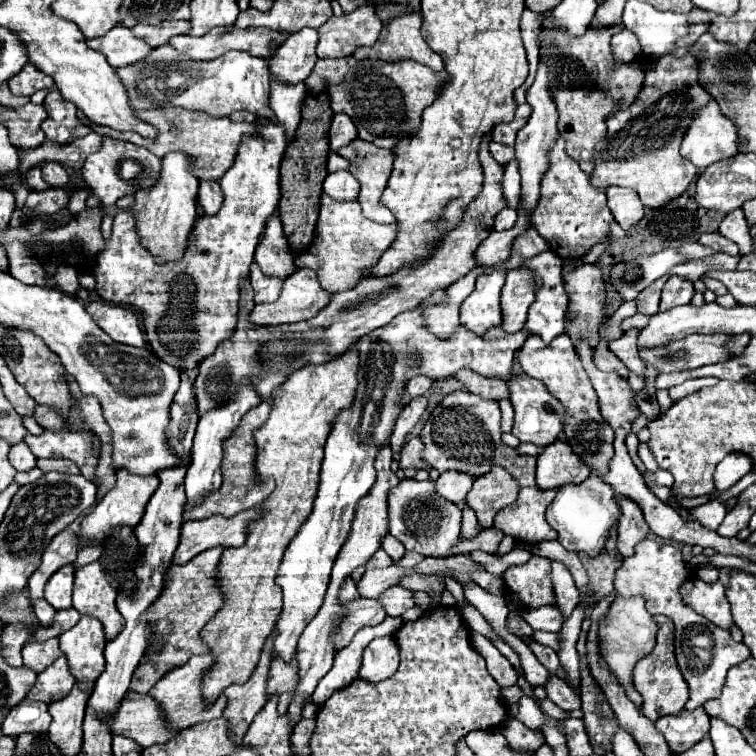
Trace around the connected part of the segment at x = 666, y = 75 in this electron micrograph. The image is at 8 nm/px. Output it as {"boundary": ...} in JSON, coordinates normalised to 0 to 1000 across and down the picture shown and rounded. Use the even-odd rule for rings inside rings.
{"boundary":[[[911,69],[877,74],[866,82],[866,90],[853,95],[845,130],[829,146],[803,156],[803,180],[790,190],[784,209],[787,225],[782,241],[790,249],[806,249],[811,243],[837,249],[856,275],[872,275],[909,254],[922,238],[925,225],[911,212],[903,212],[898,193],[917,151],[943,132],[922,106],[925,82]]]}

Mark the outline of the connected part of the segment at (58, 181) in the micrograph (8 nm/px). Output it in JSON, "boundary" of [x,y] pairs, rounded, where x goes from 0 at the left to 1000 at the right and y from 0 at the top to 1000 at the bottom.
{"boundary":[[[60,214],[54,220],[54,228],[57,228],[57,235],[67,246],[89,246],[91,238],[94,238],[91,230],[89,230],[89,225],[81,217],[75,217],[75,214]]]}

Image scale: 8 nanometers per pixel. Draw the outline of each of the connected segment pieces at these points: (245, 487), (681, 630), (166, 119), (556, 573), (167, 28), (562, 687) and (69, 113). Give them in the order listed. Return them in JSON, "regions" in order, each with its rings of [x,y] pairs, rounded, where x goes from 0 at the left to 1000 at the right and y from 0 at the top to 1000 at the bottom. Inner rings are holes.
{"regions":[[[[348,529],[340,540],[332,540],[321,556],[319,556],[319,563],[313,566],[313,571],[298,582],[298,590],[295,590],[295,614],[292,614],[292,622],[295,622],[295,643],[276,653],[266,672],[255,672],[255,677],[250,677],[250,685],[253,688],[266,688],[271,683],[279,683],[279,680],[295,680],[295,683],[311,683],[313,677],[324,675],[324,672],[335,672],[340,667],[345,667],[364,646],[364,638],[361,635],[353,635],[353,638],[345,638],[343,630],[340,630],[340,622],[337,622],[337,606],[340,606],[340,587],[335,582],[335,571],[340,566],[345,566],[353,553],[356,553],[356,545],[358,545],[358,532]]],[[[856,712],[843,720],[840,735],[827,738],[821,751],[813,757],[813,783],[821,788],[853,788],[856,807],[861,812],[880,812],[893,823],[893,865],[896,878],[903,889],[903,897],[911,905],[911,926],[906,931],[909,939],[919,939],[930,934],[935,926],[954,921],[954,910],[959,905],[959,894],[970,878],[980,878],[991,870],[991,857],[983,849],[972,849],[967,839],[946,825],[940,825],[927,812],[917,810],[898,786],[898,778],[906,767],[914,765],[909,743],[903,733],[880,717]]],[[[231,140],[231,143],[210,143],[210,146],[184,146],[181,156],[208,167],[210,169],[210,180],[205,185],[194,185],[194,183],[187,183],[179,175],[152,175],[147,169],[128,169],[128,172],[134,172],[142,180],[171,185],[176,190],[192,193],[202,204],[208,204],[210,209],[216,209],[226,198],[247,201],[255,209],[255,228],[266,238],[290,238],[303,225],[303,220],[311,214],[311,206],[316,201],[321,180],[340,180],[340,169],[335,164],[306,161],[303,156],[282,156],[274,148],[245,146],[245,143],[237,143],[237,140]],[[226,167],[234,167],[237,177],[229,177]]],[[[729,743],[729,772],[734,780],[734,796],[742,812],[750,817],[766,796],[766,780],[755,757],[742,743]]],[[[218,26],[213,32],[205,34],[194,34],[194,32],[181,32],[176,34],[176,45],[194,53],[202,63],[218,58],[226,48],[234,45],[247,45],[250,40],[250,29],[247,26]]],[[[726,894],[726,899],[721,902],[718,910],[724,915],[724,923],[731,926],[745,939],[761,939],[769,934],[766,921],[737,894]]],[[[83,135],[86,140],[86,151],[81,156],[70,156],[62,153],[62,159],[54,164],[60,180],[65,185],[73,185],[78,190],[89,190],[102,180],[112,180],[120,175],[118,167],[112,167],[104,156],[102,156],[102,143],[94,135]]]]}

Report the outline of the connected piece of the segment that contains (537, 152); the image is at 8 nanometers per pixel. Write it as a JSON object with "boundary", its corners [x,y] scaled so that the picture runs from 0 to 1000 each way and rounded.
{"boundary":[[[726,71],[716,79],[713,85],[713,95],[710,103],[705,108],[705,114],[697,119],[697,135],[702,138],[705,148],[702,156],[697,159],[697,164],[684,175],[684,188],[681,188],[681,209],[687,214],[687,228],[689,228],[689,270],[687,275],[694,278],[705,278],[710,272],[713,265],[713,241],[718,228],[726,220],[724,212],[724,201],[731,193],[731,185],[737,183],[737,140],[731,135],[731,127],[726,122]]]}

